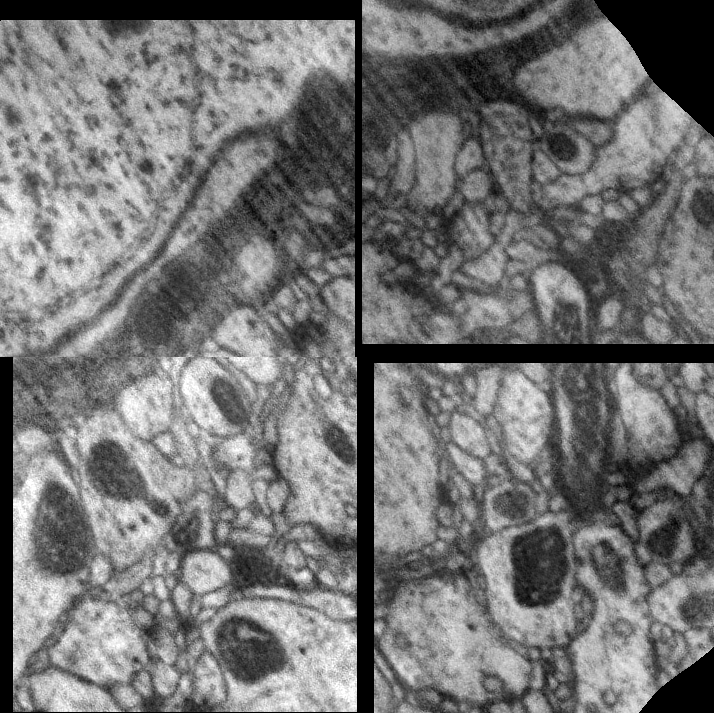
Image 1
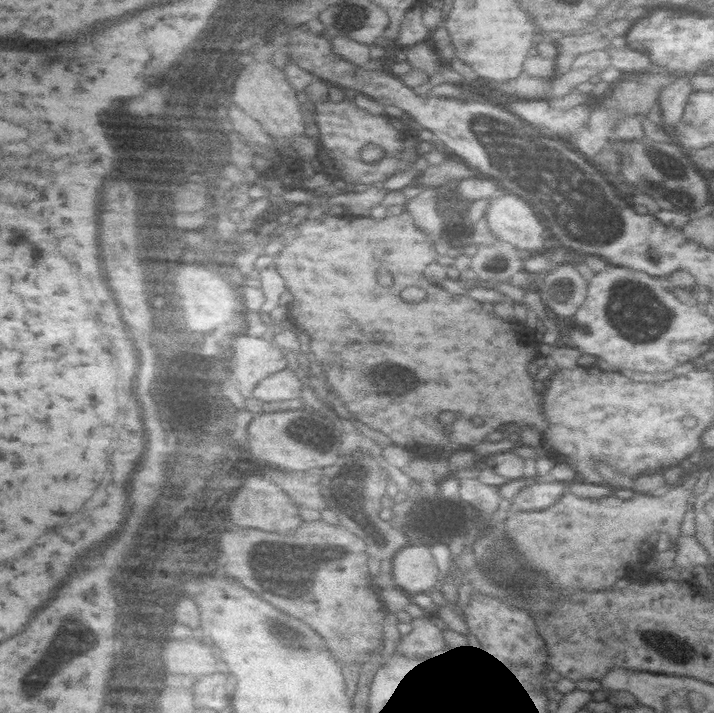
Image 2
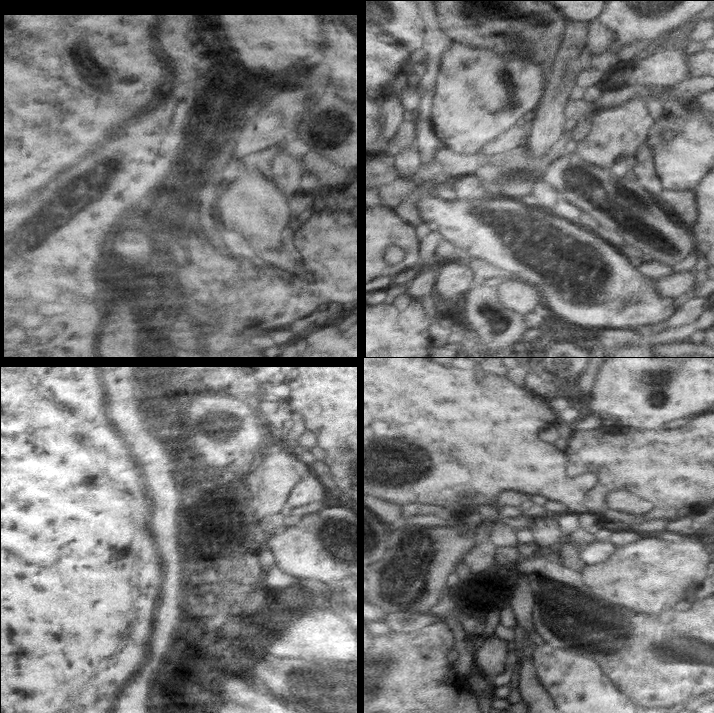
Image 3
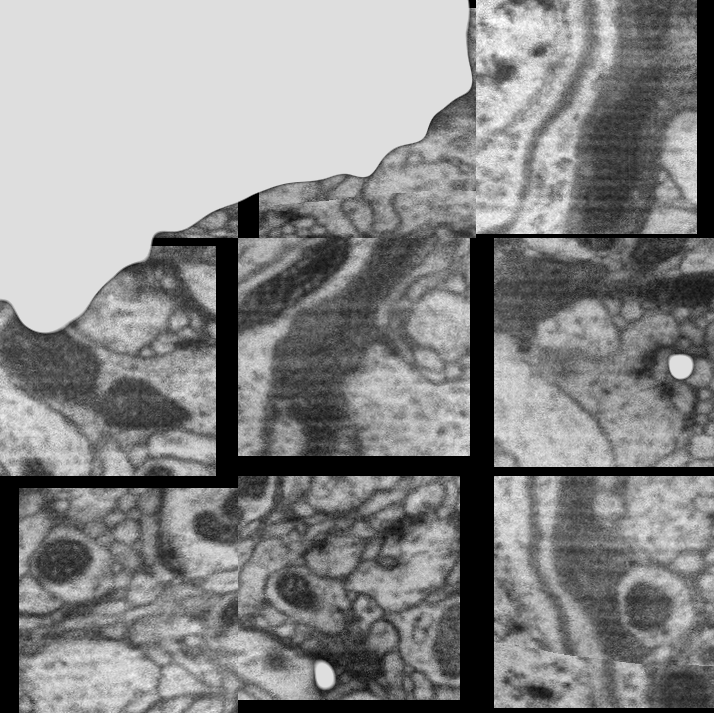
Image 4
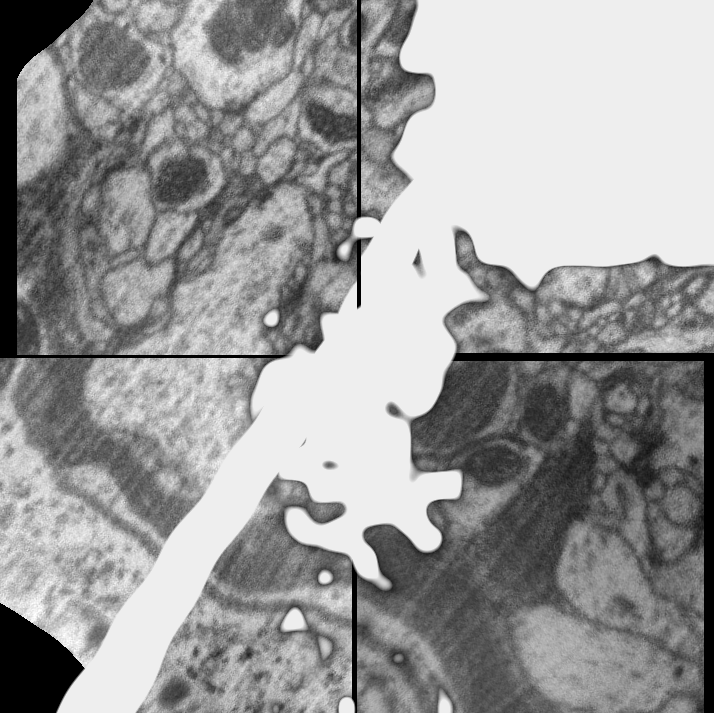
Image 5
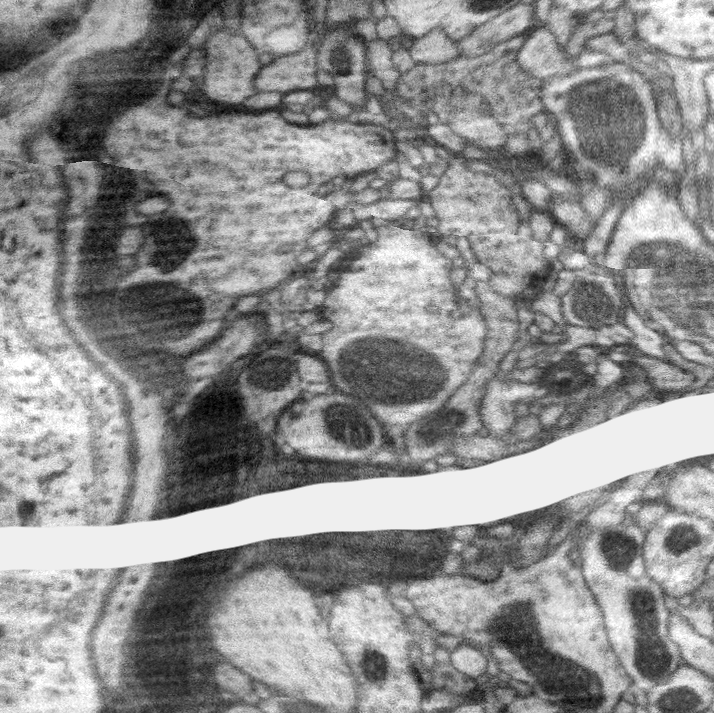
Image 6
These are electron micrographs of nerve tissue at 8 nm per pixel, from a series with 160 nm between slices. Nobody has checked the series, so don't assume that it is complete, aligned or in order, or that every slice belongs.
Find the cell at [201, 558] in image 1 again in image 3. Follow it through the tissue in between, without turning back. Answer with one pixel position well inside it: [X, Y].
[492, 658]

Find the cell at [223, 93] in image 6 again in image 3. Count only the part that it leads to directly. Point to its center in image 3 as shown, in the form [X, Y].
[254, 206]

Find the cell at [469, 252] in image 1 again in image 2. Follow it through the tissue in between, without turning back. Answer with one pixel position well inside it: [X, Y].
[344, 130]

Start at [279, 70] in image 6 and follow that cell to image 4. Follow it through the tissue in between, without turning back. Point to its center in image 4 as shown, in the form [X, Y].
[31, 597]

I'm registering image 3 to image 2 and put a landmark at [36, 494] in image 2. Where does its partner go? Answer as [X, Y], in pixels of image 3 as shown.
[85, 640]

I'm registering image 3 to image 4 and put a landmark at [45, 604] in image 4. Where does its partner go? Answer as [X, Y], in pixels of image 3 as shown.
[317, 182]

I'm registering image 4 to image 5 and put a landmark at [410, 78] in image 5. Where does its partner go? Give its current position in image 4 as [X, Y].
[283, 663]

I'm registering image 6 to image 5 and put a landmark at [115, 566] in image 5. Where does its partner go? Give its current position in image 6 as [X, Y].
[37, 258]

